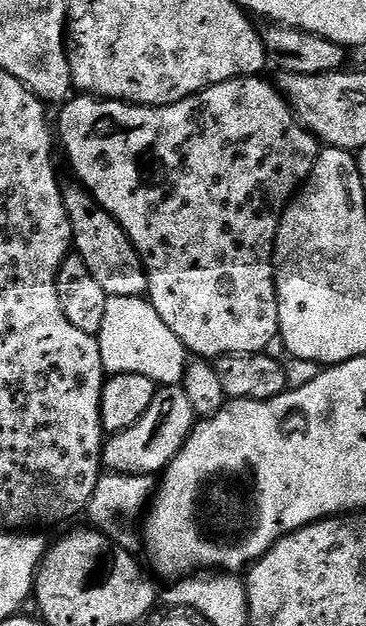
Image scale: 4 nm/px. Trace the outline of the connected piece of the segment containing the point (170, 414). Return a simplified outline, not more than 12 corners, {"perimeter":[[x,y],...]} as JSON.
{"perimeter":[[163,385],[141,421],[103,445],[103,467],[166,472],[197,416],[181,385]]}

